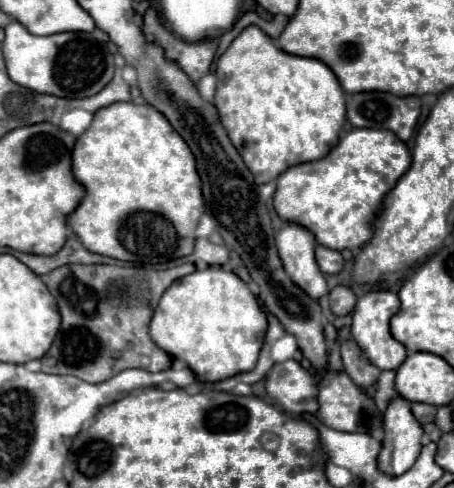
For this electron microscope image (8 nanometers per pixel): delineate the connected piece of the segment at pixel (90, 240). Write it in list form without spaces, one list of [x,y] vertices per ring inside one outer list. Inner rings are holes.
[[[127,100],[99,108],[93,114],[91,126],[75,140],[71,170],[73,178],[85,188],[85,196],[67,216],[67,226],[89,252],[141,264],[165,264],[193,252],[195,228],[205,212],[201,180],[189,146],[161,112],[149,104],[133,104]]]

